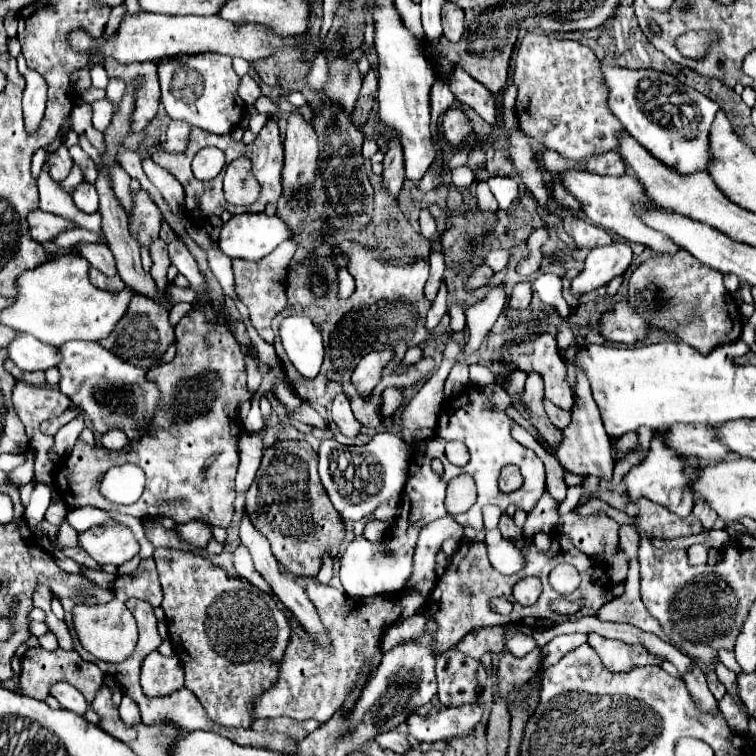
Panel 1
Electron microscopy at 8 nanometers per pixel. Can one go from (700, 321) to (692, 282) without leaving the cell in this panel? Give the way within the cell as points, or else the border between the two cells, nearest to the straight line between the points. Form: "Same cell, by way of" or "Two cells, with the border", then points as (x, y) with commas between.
Same cell, by way of (694, 302)

